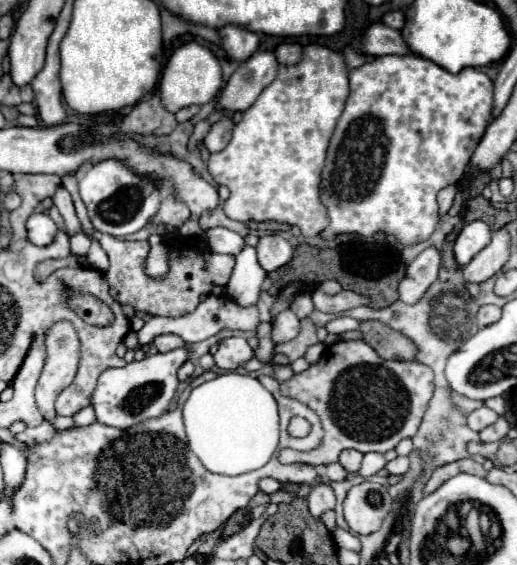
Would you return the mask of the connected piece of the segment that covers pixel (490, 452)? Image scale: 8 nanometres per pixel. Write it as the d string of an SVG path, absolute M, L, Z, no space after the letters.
M470 443L468 449L470 453L482 453L486 459L492 459L496 463L496 451L498 451L500 443Z

